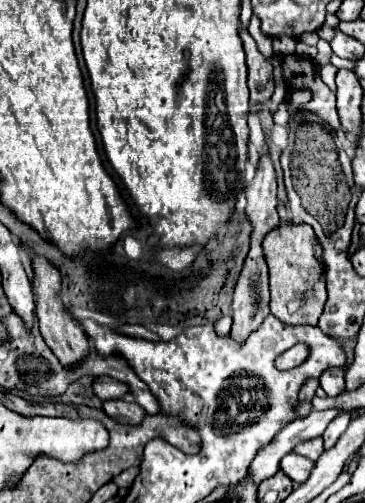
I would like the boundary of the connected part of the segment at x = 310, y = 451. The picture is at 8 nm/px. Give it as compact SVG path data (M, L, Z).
M314 437L314 439L308 439L308 441L302 441L300 445L296 445L294 453L310 459L310 461L316 461L322 453L324 453L324 441L322 437Z

